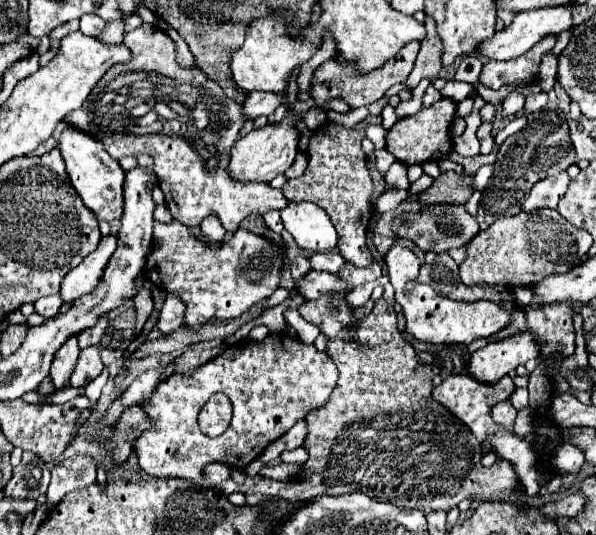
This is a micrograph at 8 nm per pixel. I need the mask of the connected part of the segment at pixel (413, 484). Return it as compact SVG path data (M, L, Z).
M387 284L381 300L375 302L373 312L367 316L367 320L357 324L357 332L345 332L351 324L351 308L345 304L341 294L321 296L317 300L305 302L299 308L299 314L307 322L313 322L329 338L325 352L333 358L335 366L339 368L339 380L325 406L309 412L309 416L305 418L309 430L305 448L309 450L309 460L305 462L303 474L291 482L277 482L273 478L263 476L257 478L255 484L245 492L249 506L261 504L263 500L267 500L267 496L283 500L309 500L321 494L345 496L349 492L363 492L369 498L429 514L433 510L449 512L469 496L481 502L513 498L515 486L519 484L519 474L515 466L511 474L511 464L503 462L507 464L507 472L491 474L491 470L483 468L481 462L471 462L471 442L477 442L475 438L469 438L473 434L465 424L461 424L459 418L455 418L447 408L443 408L431 398L433 366L421 364L417 360L415 348L401 340L393 306L393 286Z

